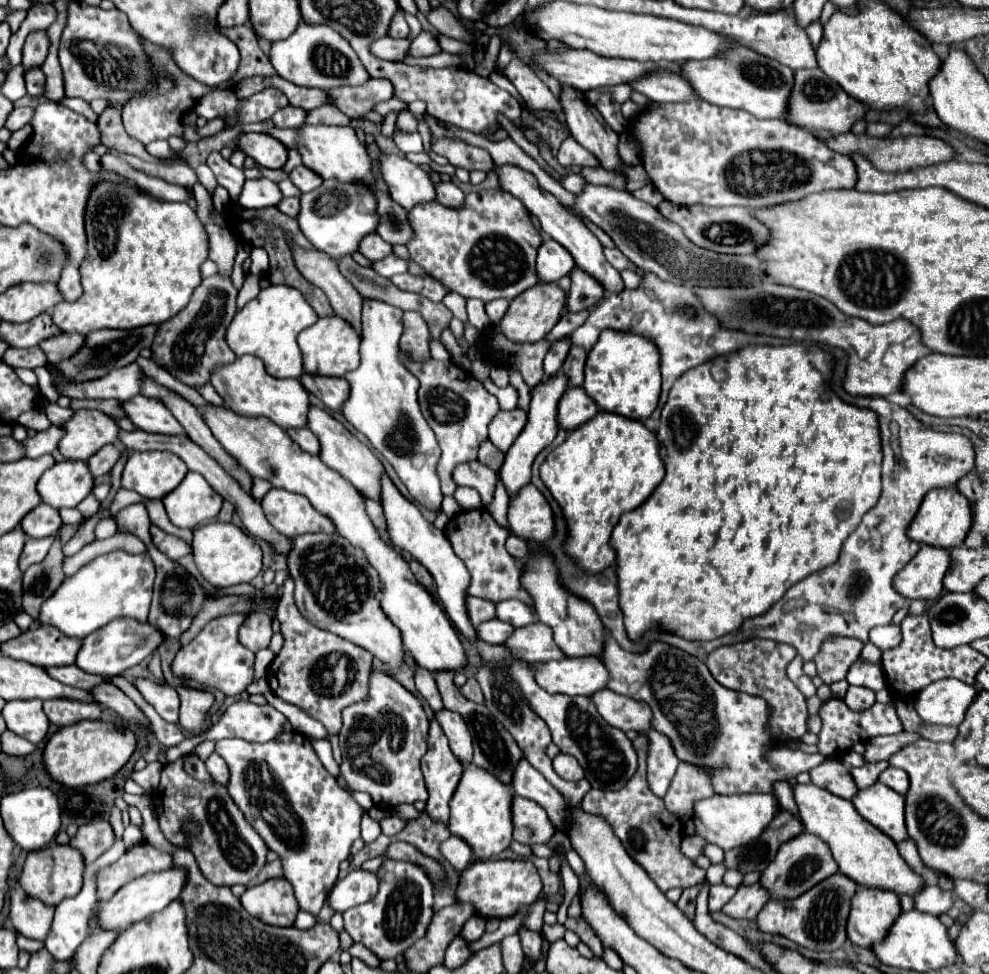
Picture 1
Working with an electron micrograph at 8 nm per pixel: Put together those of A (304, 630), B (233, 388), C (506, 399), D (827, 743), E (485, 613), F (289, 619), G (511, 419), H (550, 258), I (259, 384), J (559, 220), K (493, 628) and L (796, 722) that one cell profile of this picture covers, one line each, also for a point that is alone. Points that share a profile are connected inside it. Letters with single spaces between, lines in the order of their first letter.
A F
B I
C
D
E
G
H
J
K
L

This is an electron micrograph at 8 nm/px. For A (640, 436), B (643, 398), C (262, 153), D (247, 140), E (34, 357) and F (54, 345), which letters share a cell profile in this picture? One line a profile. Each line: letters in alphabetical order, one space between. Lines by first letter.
A
B
C D
E
F

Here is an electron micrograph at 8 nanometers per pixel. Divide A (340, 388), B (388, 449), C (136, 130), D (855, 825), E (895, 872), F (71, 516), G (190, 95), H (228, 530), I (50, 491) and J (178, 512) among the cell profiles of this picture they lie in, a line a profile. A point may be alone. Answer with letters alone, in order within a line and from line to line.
A
B
C G
D E
F
H
I
J

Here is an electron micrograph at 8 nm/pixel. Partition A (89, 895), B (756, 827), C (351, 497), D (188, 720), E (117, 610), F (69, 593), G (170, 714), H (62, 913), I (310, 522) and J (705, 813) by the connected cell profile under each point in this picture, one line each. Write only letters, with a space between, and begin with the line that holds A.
A H
B J
C
D
E F
G
I

